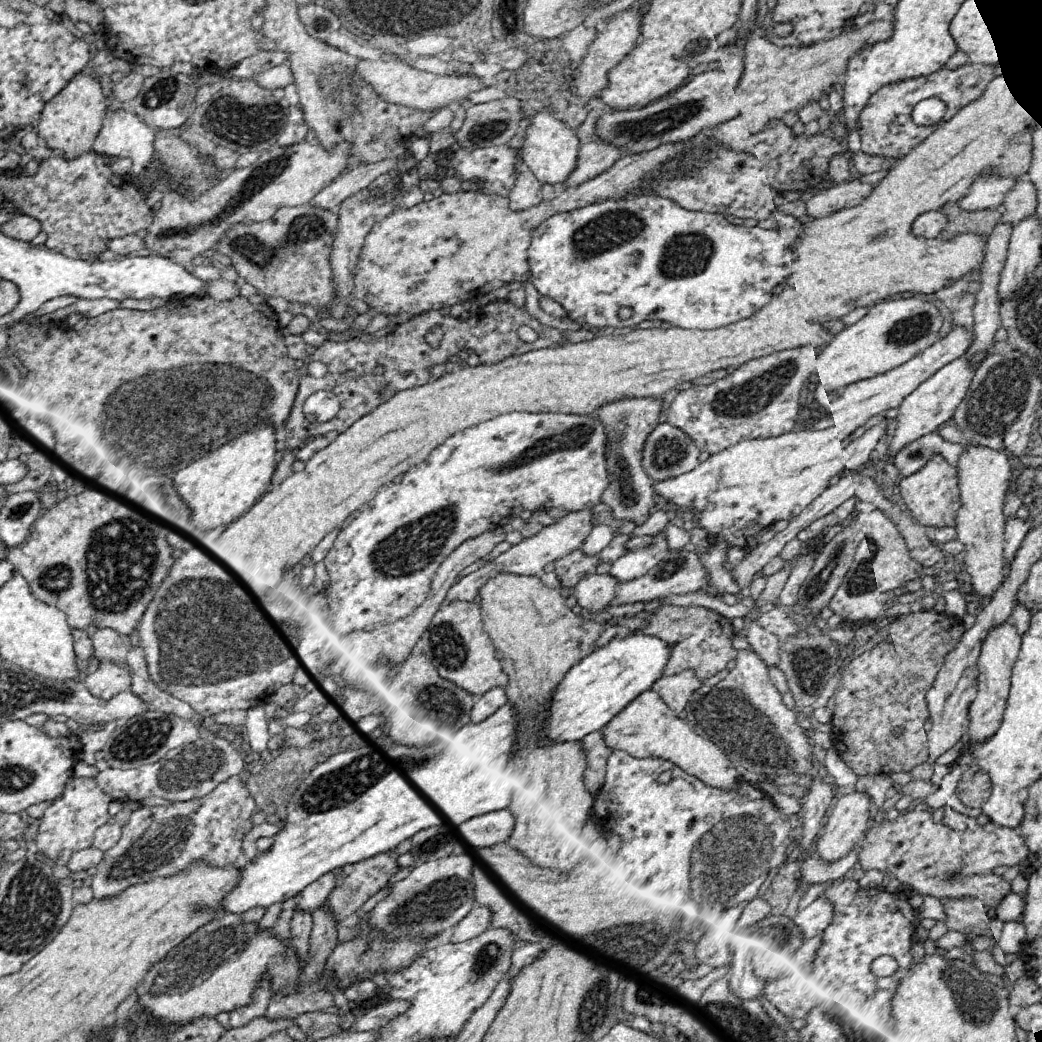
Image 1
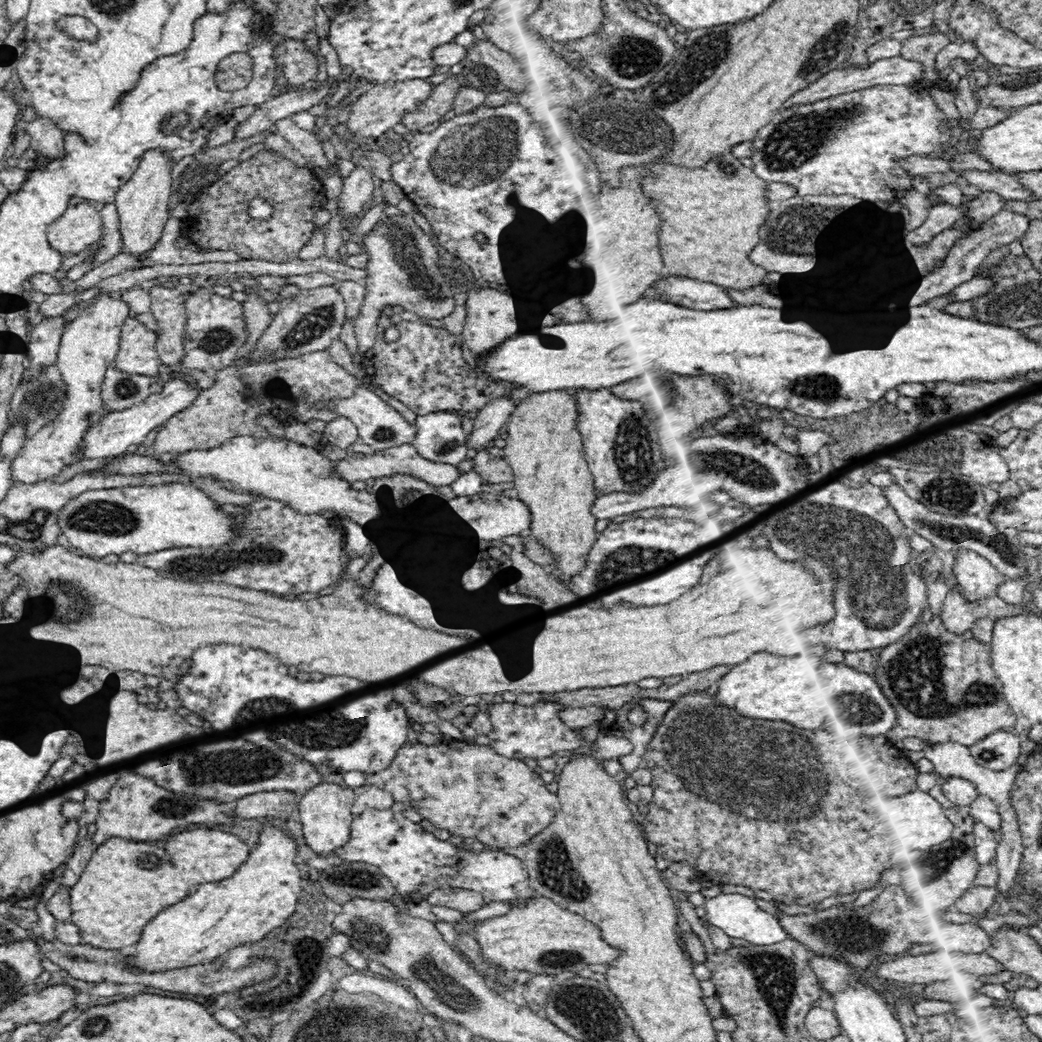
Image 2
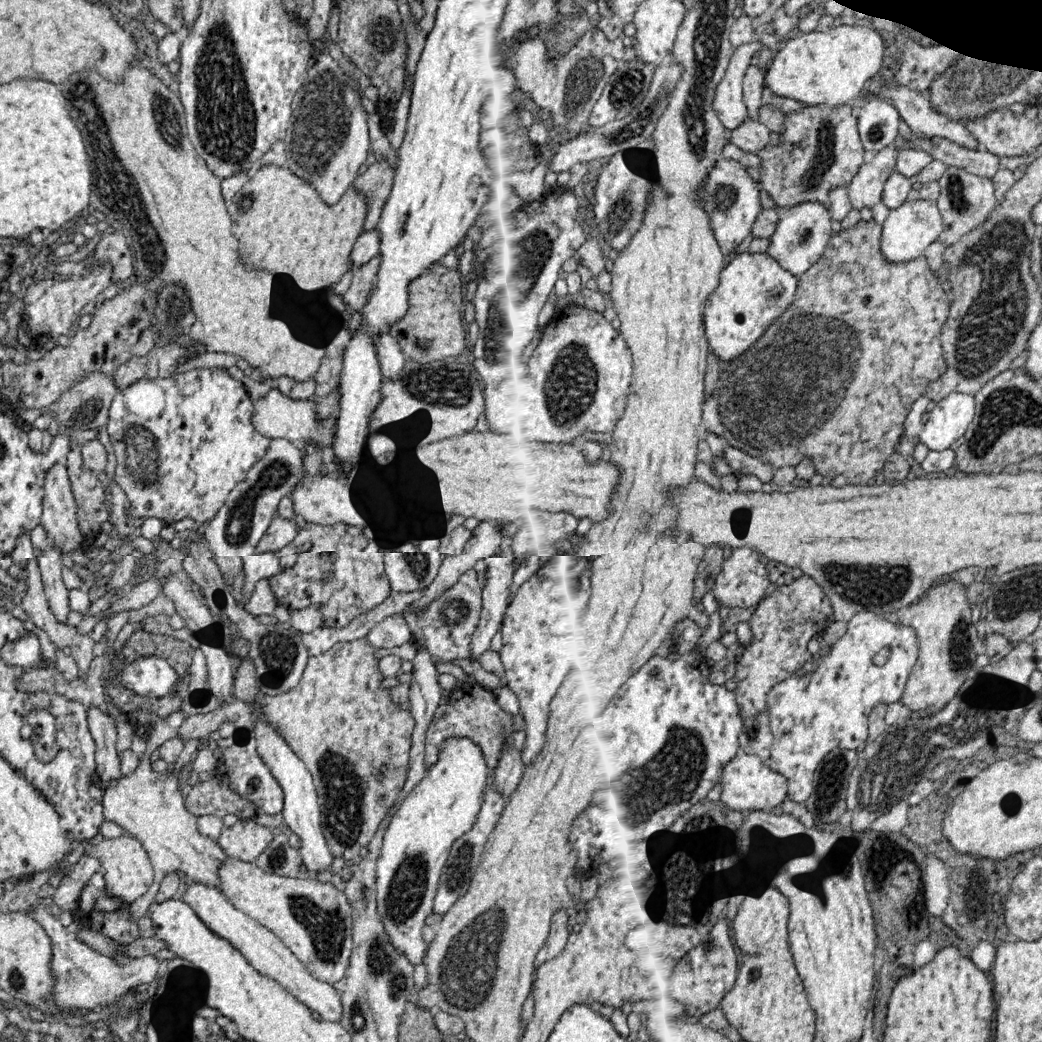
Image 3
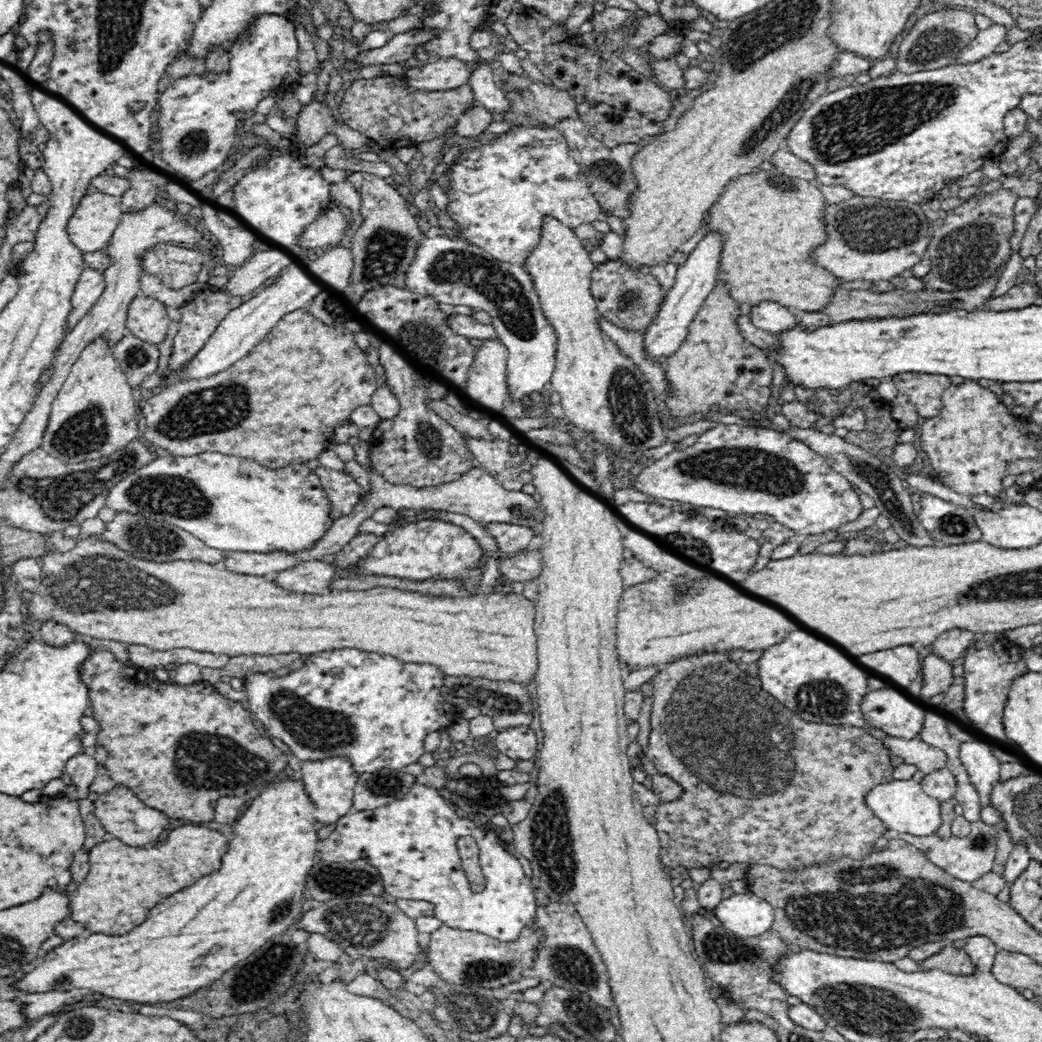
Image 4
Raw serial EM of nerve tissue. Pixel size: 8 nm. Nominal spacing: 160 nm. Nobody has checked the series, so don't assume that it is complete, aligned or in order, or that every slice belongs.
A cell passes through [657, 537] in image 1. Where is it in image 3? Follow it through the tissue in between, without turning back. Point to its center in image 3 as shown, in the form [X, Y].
[411, 565]

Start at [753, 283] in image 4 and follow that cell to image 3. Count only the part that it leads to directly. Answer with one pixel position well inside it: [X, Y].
[283, 227]

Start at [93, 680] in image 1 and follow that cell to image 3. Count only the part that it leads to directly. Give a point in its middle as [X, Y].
[727, 98]

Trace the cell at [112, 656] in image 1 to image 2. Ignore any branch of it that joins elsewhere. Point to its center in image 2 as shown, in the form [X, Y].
[957, 613]

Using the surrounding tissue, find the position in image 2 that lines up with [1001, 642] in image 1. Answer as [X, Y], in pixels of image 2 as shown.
[138, 190]

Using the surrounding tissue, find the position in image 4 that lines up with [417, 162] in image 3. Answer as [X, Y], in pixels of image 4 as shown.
[842, 334]

